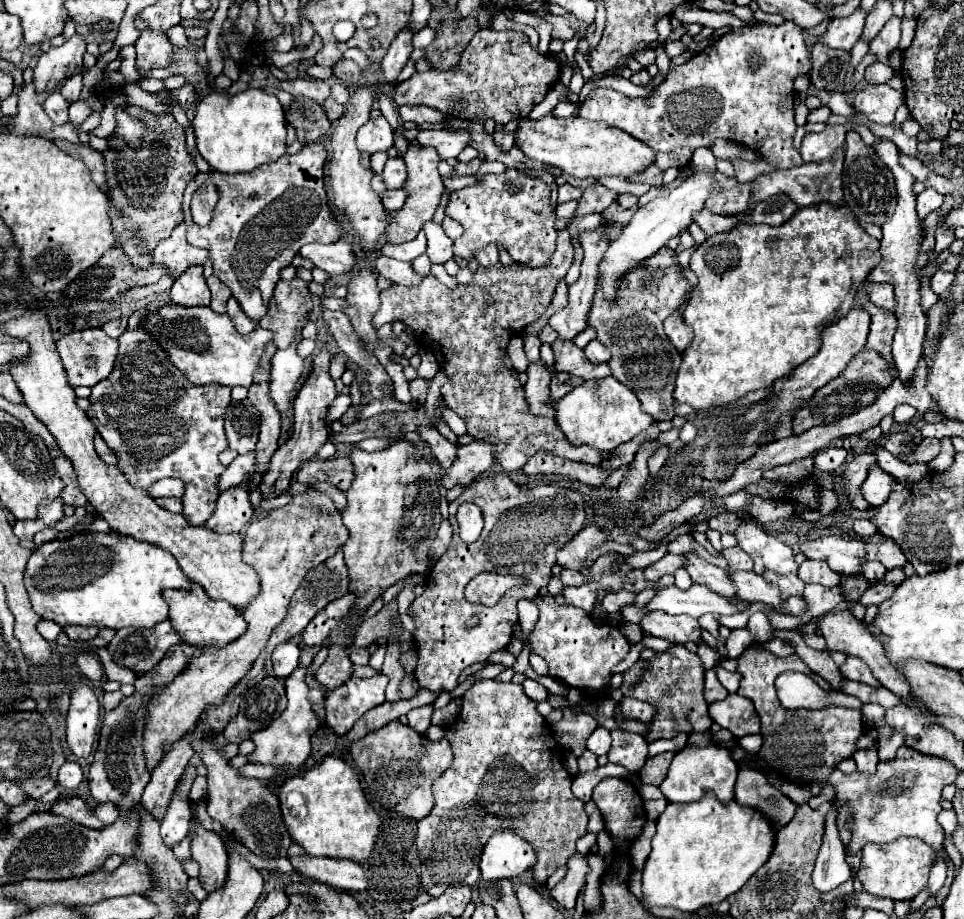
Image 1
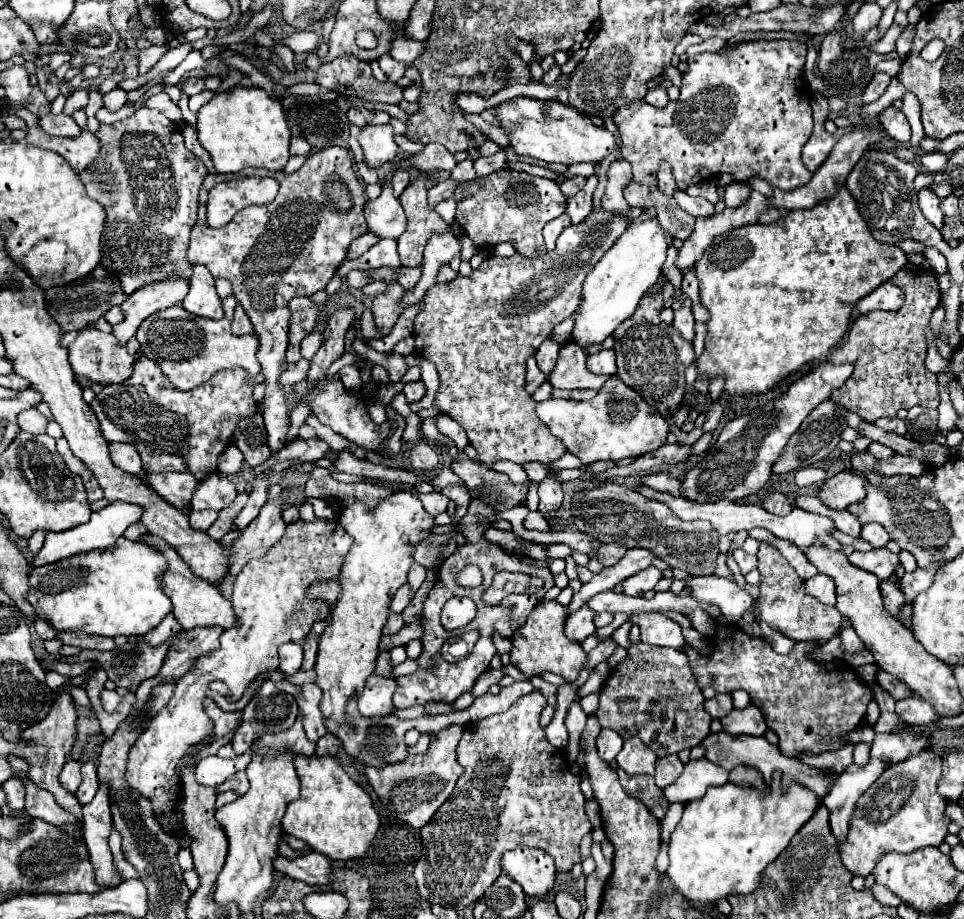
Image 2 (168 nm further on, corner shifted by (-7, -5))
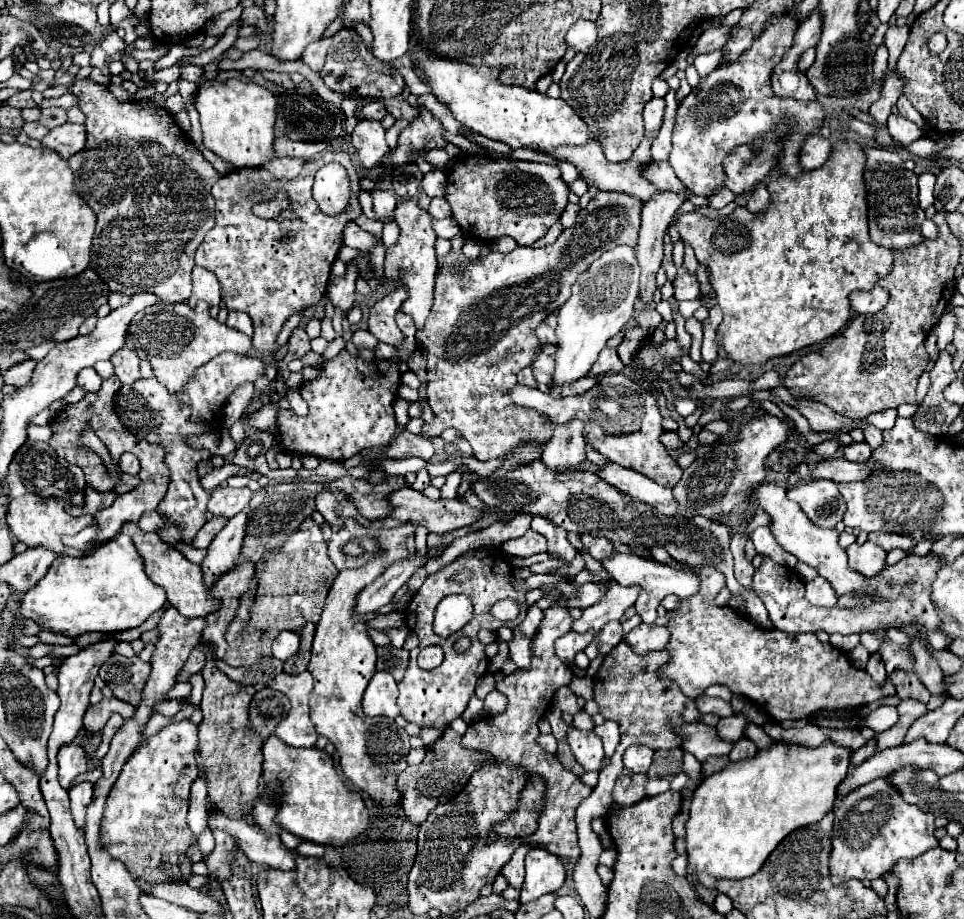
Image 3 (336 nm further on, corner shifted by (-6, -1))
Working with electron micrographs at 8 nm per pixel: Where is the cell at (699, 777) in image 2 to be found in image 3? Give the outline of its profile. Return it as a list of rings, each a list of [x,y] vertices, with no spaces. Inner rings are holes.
[[[658,779],[658,781],[648,781],[646,783],[646,793],[652,797],[652,795],[660,795],[660,793],[666,793],[670,791],[670,783],[666,779]]]

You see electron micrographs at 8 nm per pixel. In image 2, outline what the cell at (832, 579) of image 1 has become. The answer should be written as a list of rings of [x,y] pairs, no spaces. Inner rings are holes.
[[[821,573],[817,577],[805,581],[805,591],[807,591],[807,595],[815,597],[823,605],[835,605],[835,583],[831,583],[831,579],[827,579]]]

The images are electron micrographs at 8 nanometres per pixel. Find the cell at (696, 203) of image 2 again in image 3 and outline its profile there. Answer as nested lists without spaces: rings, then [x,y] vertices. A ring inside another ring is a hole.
[[[652,163],[652,165],[648,165],[648,177],[654,181],[654,185],[658,189],[678,191],[678,193],[688,195],[684,183],[680,183],[680,179],[672,173],[672,167],[668,163]]]

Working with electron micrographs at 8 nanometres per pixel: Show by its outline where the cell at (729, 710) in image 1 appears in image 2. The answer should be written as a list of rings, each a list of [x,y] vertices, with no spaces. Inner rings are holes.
[[[749,705],[745,709],[733,709],[731,715],[725,715],[721,719],[723,723],[723,731],[731,733],[731,735],[763,735],[767,731],[765,719],[761,715],[761,711],[755,705]]]

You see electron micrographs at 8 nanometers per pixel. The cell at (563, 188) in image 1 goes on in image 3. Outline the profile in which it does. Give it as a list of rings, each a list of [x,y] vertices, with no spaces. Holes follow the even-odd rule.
[[[568,203],[568,205],[566,205],[566,209],[564,209],[564,213],[562,213],[562,217],[560,217],[562,225],[564,225],[564,227],[570,227],[570,225],[574,225],[574,219],[576,219],[578,211],[580,211],[580,207],[578,207],[578,205],[574,205],[574,203]]]

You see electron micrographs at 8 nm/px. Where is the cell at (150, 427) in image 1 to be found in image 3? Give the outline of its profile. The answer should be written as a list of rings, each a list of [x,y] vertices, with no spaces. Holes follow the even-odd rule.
[[[222,353],[214,357],[210,363],[200,367],[194,373],[192,383],[180,393],[166,391],[164,385],[160,385],[154,377],[150,379],[138,379],[132,385],[122,385],[114,397],[114,407],[120,423],[134,435],[146,439],[152,445],[160,445],[164,449],[164,463],[171,472],[168,493],[162,499],[162,511],[180,525],[184,531],[186,543],[192,541],[196,531],[206,523],[206,501],[208,491],[200,485],[197,465],[204,459],[210,459],[210,451],[206,449],[192,449],[188,445],[188,437],[196,433],[210,433],[220,431],[222,423],[222,411],[228,401],[228,397],[246,381],[256,381],[260,375],[264,375],[264,363],[260,357],[252,355],[234,355],[234,353]]]

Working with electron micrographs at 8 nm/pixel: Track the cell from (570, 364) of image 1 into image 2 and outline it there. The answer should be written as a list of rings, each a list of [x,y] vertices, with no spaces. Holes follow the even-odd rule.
[[[565,343],[559,349],[557,363],[549,375],[549,383],[555,389],[601,389],[605,375],[593,375],[585,367],[585,353],[575,343]]]

